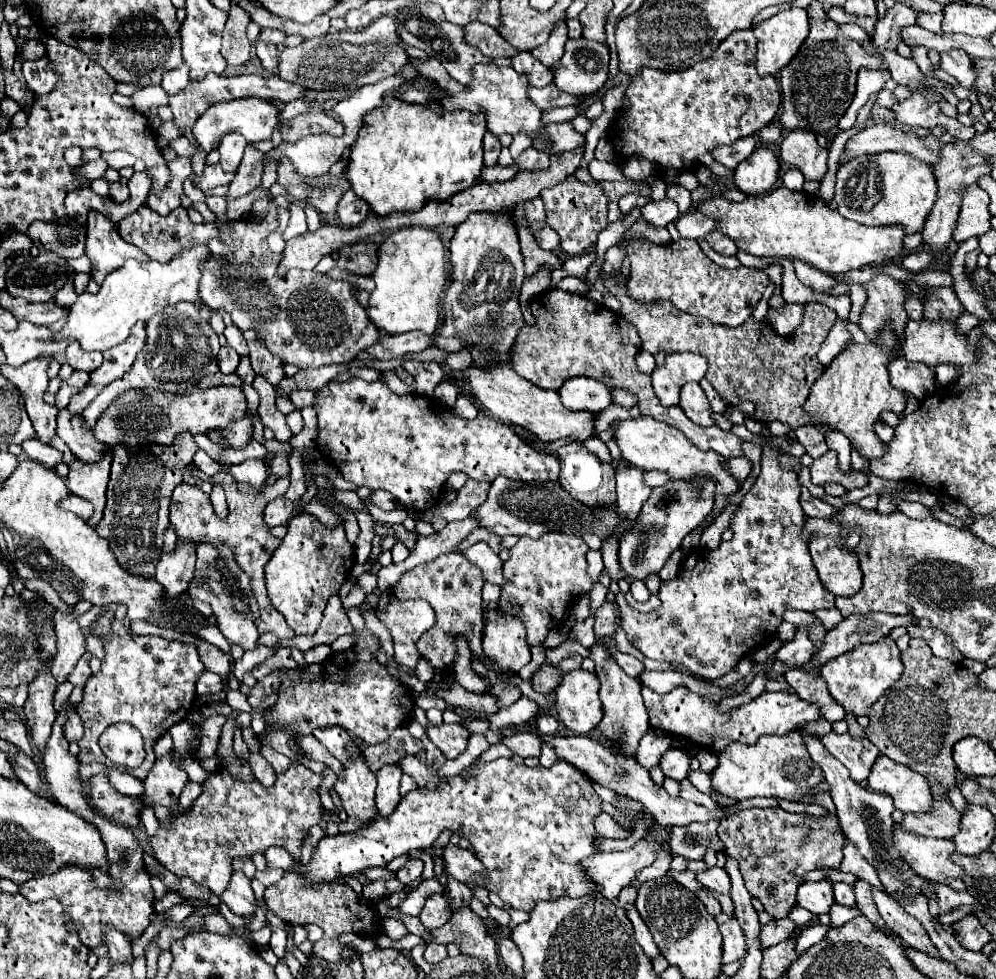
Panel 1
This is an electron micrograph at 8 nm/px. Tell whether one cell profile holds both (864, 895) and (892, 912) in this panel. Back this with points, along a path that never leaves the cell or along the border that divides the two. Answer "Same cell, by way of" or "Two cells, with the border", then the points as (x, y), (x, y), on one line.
Two cells, with the border (872, 889), (879, 914), (887, 923), (887, 926), (893, 932), (896, 932), (897, 936)

